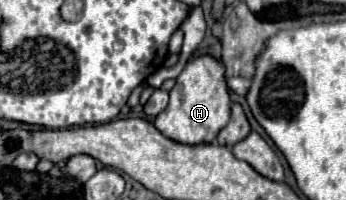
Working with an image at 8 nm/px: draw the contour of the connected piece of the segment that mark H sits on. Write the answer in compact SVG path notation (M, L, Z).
M204 55L186 63L182 73L176 77L176 85L170 91L168 107L156 115L154 127L172 141L184 145L212 143L220 129L226 127L230 119L230 95L224 79L224 67L220 61Z

